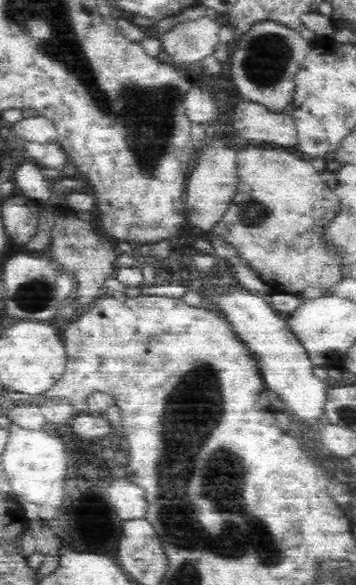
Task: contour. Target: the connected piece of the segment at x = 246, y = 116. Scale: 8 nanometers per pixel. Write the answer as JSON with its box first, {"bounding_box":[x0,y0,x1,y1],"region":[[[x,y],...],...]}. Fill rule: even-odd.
{"bounding_box":[233,99,298,148],"region":[[[252,99],[236,104],[233,126],[235,134],[245,139],[267,141],[273,145],[283,145],[283,148],[293,147],[298,142],[292,115],[275,112]]]}

